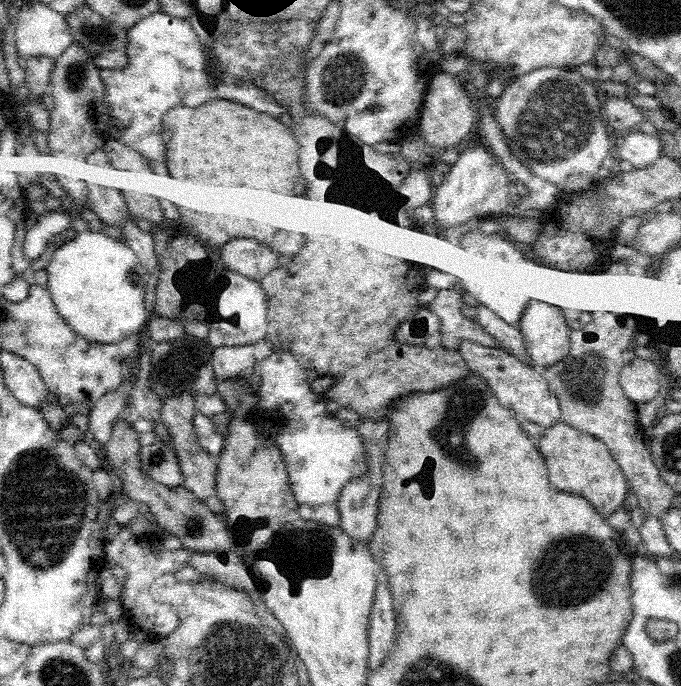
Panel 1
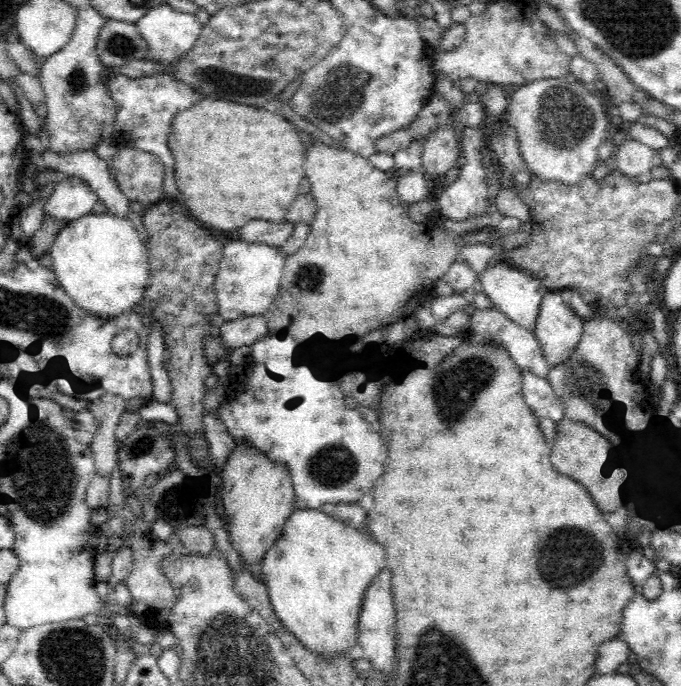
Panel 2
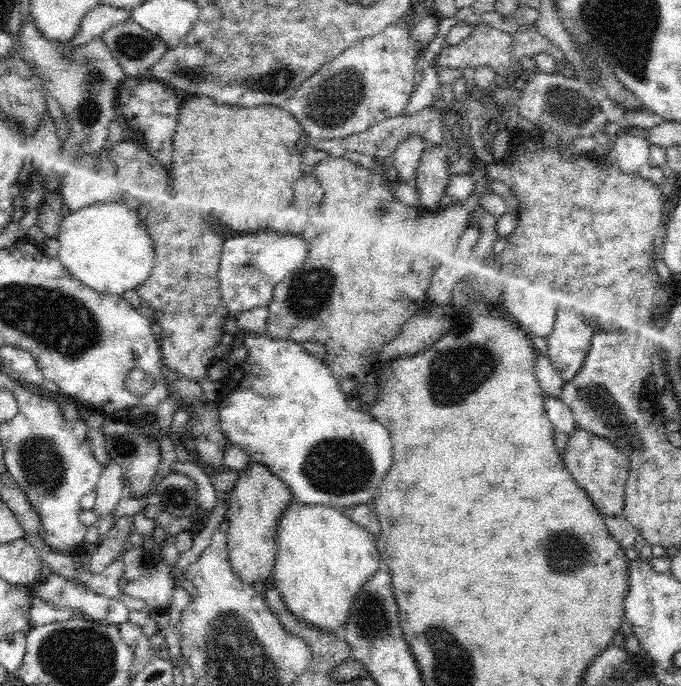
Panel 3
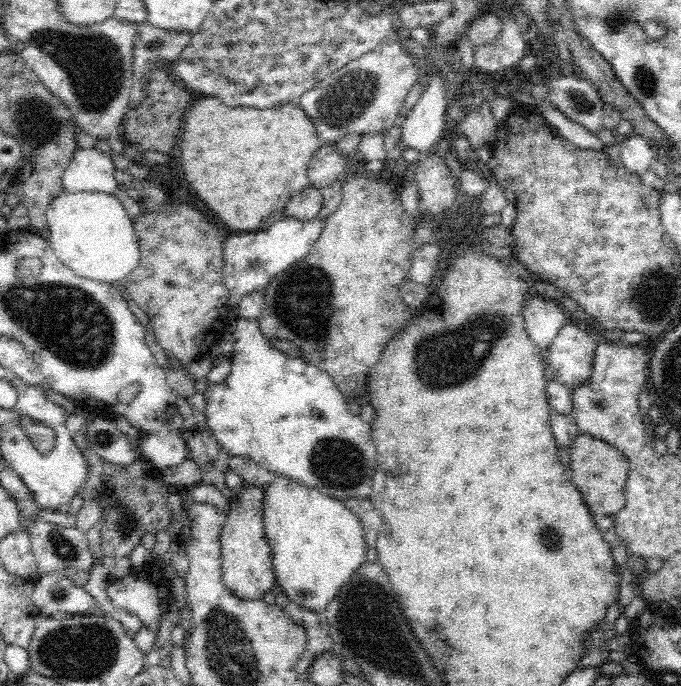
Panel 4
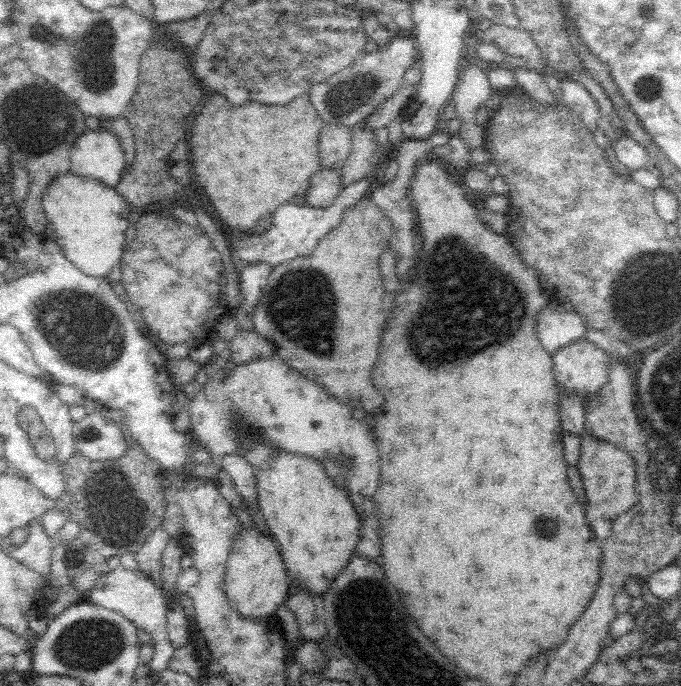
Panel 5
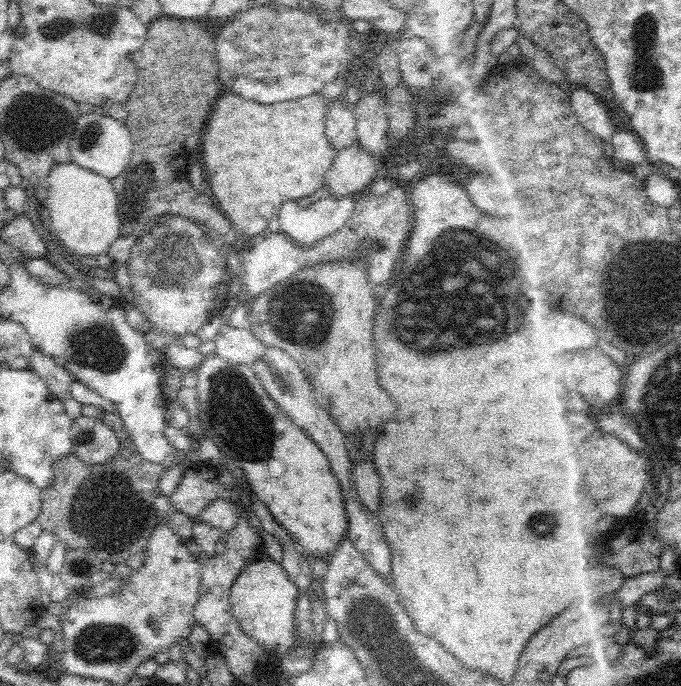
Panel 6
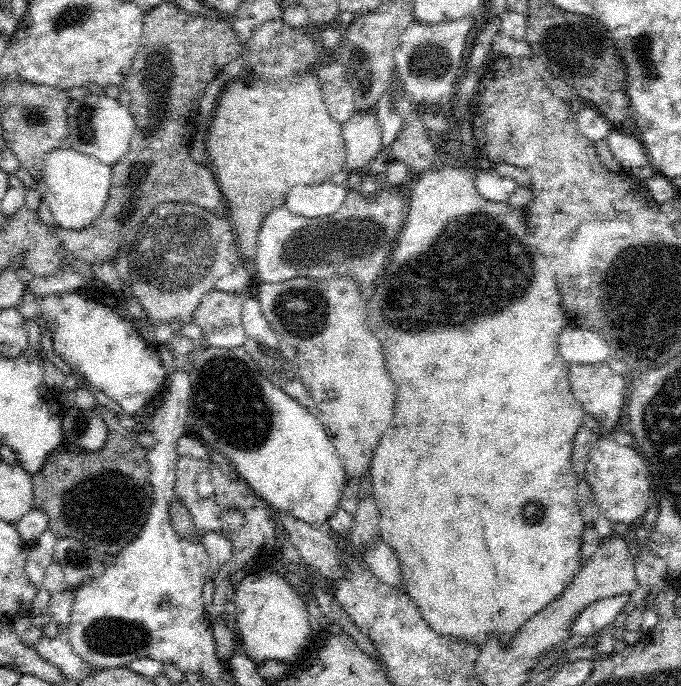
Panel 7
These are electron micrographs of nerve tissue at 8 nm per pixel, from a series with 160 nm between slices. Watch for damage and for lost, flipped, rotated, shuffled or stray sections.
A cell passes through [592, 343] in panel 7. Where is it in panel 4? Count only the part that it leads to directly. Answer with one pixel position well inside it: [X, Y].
[544, 319]

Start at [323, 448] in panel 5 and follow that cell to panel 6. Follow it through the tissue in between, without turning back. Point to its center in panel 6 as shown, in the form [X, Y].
[368, 485]

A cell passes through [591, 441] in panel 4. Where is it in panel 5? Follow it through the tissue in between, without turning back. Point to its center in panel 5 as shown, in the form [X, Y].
[609, 474]

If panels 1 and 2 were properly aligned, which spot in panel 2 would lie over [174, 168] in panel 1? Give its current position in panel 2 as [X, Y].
[173, 176]

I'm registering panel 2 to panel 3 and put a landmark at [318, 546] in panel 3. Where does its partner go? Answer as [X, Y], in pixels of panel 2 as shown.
[313, 545]

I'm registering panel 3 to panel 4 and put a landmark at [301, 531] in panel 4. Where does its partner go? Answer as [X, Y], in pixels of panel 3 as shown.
[306, 532]

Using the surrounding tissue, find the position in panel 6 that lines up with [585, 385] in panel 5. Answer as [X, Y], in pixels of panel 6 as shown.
[583, 380]

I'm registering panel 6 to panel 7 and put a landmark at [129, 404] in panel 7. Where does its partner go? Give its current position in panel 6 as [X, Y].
[130, 409]

